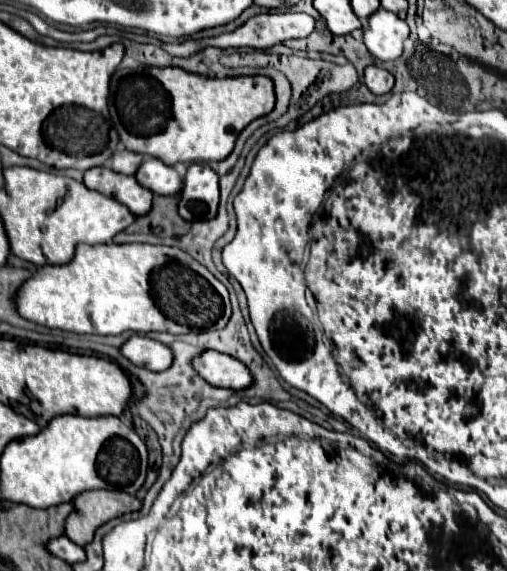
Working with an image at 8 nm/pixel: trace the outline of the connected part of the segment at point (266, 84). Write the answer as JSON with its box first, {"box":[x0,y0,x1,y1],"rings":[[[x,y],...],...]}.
{"box":[108,66,274,166],"rings":[[[140,66],[140,68],[118,68],[114,74],[112,74],[112,80],[110,80],[110,98],[108,98],[108,108],[110,108],[110,116],[114,120],[116,126],[122,126],[120,130],[120,142],[136,152],[136,154],[146,154],[146,156],[154,156],[154,158],[160,158],[164,164],[172,166],[176,162],[186,162],[186,164],[192,164],[192,162],[218,162],[218,160],[224,160],[232,148],[234,148],[234,142],[240,134],[242,128],[246,128],[252,120],[260,118],[260,116],[266,116],[272,112],[274,108],[274,86],[272,86],[272,80],[266,78],[266,76],[236,76],[236,78],[200,78],[198,74],[190,74],[182,68],[146,68],[146,66]]]}

